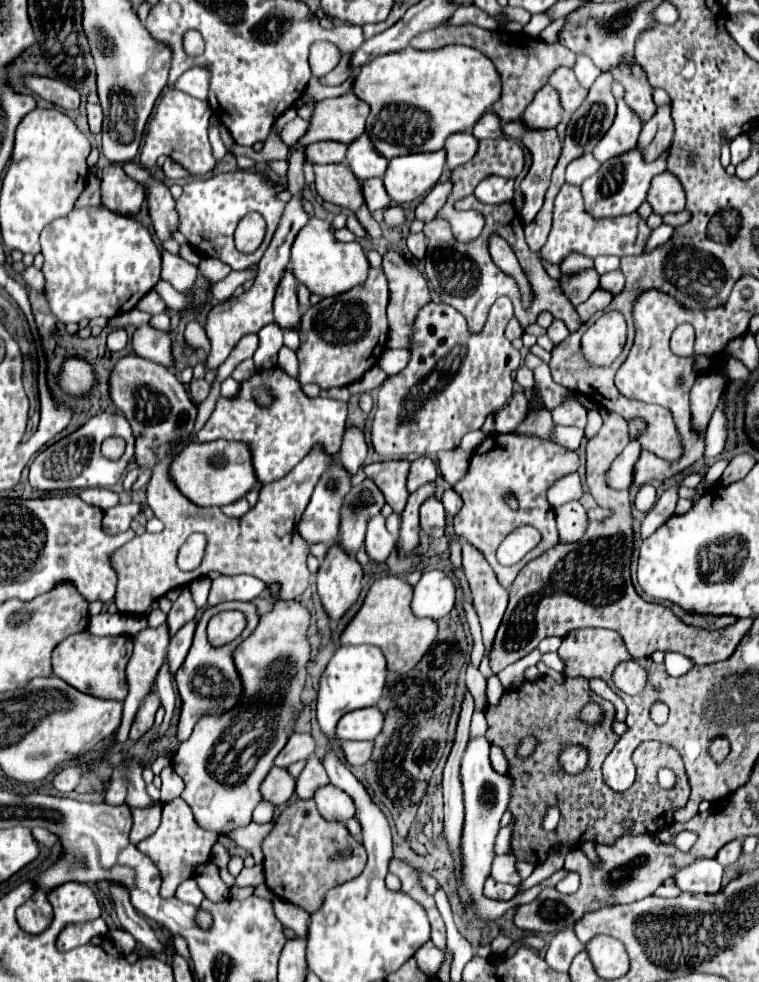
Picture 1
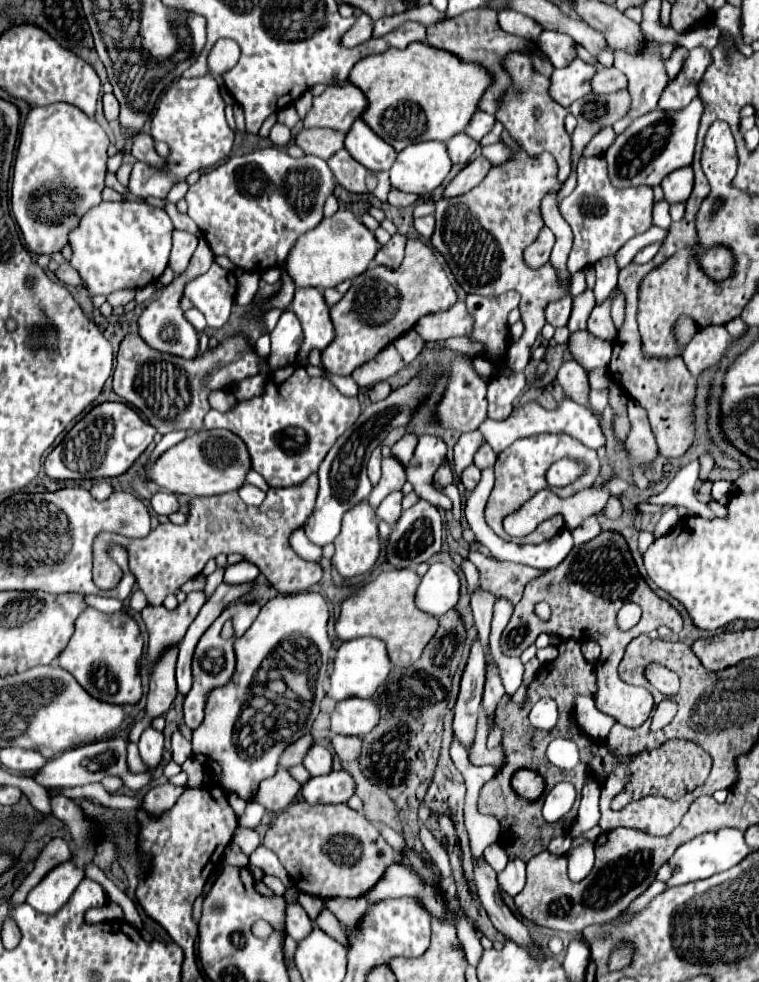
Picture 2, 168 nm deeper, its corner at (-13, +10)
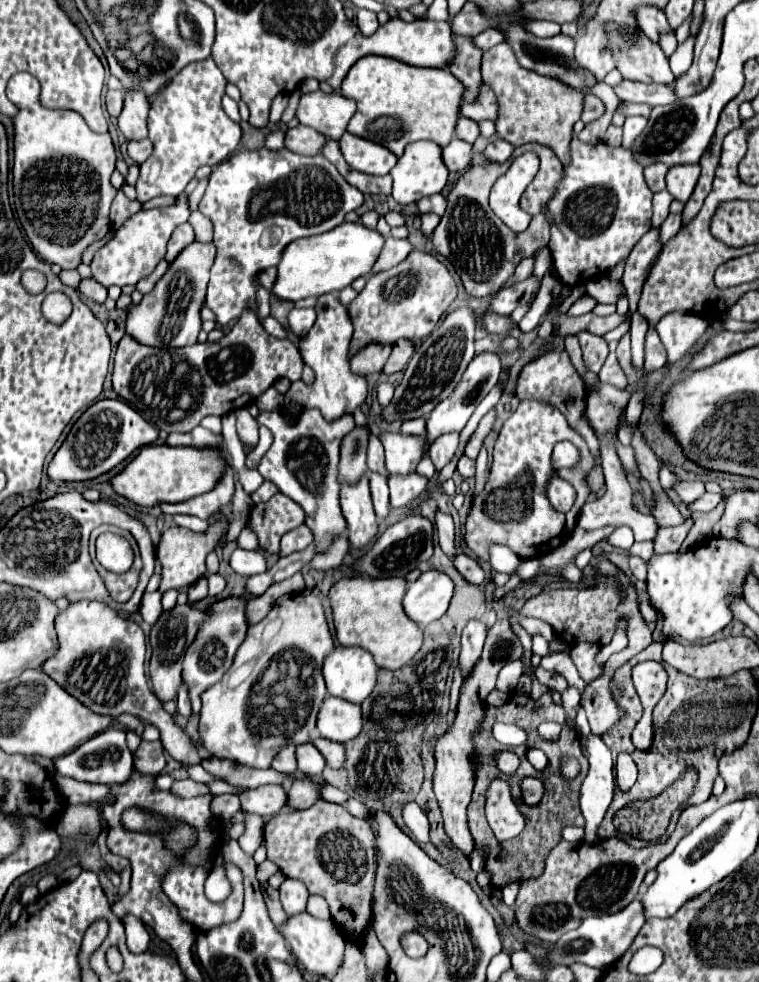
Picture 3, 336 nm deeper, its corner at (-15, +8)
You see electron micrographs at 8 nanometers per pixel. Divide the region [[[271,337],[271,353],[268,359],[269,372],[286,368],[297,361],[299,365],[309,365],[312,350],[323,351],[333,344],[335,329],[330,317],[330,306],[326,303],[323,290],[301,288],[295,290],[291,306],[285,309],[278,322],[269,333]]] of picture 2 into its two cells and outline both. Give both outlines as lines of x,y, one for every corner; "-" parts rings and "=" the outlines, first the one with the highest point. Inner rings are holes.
301,288
295,290
295,295
291,302
291,311
298,316
303,329
303,343
297,354
299,365
309,365
309,355
312,350
323,351
333,344
335,329
330,317
330,306
326,303
323,290
316,288
=
287,308
269,333
271,353
268,359
269,372
286,368
297,360
297,354
303,343
303,329
298,316

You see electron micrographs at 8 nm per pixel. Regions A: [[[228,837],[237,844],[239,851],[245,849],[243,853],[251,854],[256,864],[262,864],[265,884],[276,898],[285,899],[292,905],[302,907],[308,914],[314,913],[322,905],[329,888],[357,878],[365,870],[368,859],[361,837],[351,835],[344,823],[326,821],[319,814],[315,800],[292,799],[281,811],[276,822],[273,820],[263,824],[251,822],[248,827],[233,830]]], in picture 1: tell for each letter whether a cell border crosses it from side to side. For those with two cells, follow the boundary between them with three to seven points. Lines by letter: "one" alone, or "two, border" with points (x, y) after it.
A: two, border (275, 822), (261, 843), (262, 863)

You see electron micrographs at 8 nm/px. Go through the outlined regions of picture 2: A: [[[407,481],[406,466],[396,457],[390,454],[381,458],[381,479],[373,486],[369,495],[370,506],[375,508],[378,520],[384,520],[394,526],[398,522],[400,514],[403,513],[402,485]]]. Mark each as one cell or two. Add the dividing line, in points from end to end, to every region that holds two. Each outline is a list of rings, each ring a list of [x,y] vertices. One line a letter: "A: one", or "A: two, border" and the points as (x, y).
A: two, border (400, 490), (390, 492), (375, 508)

